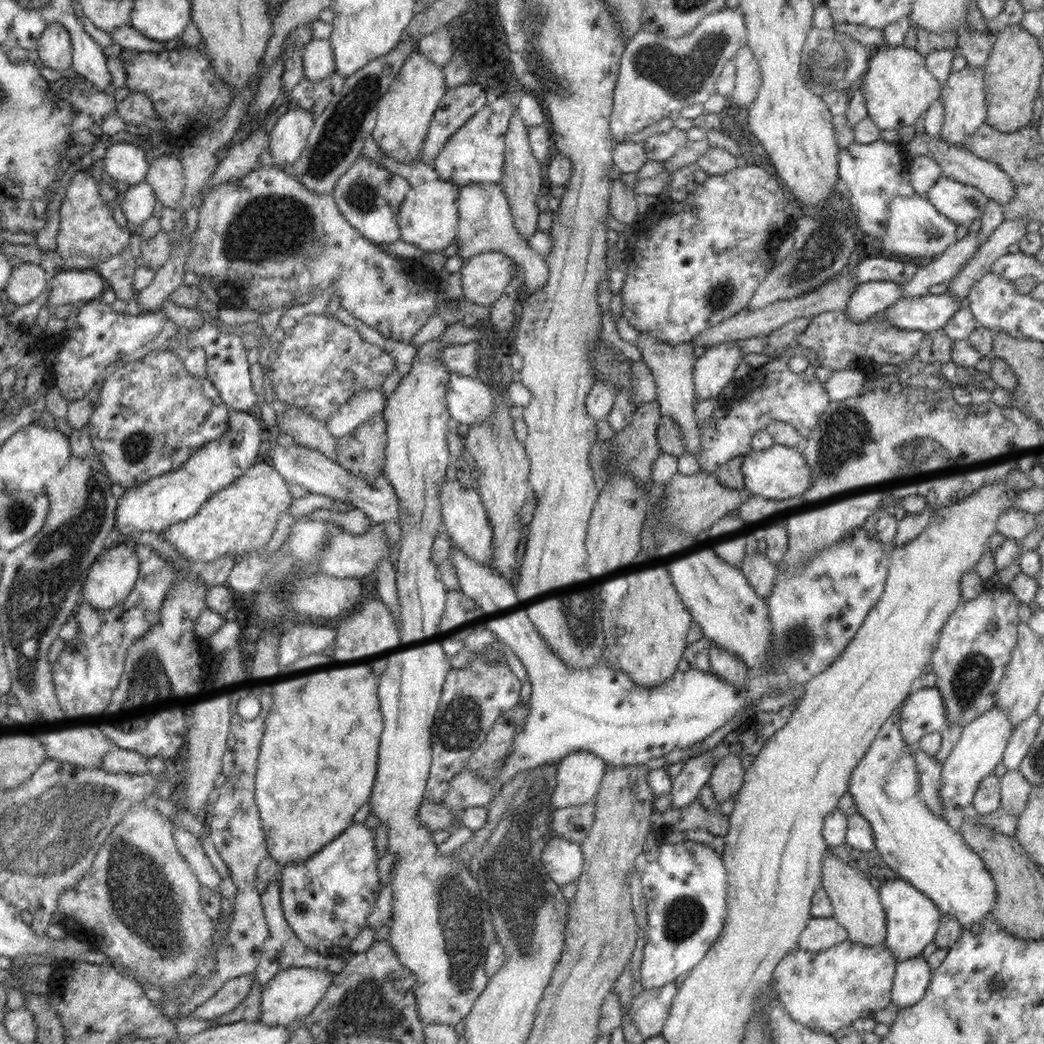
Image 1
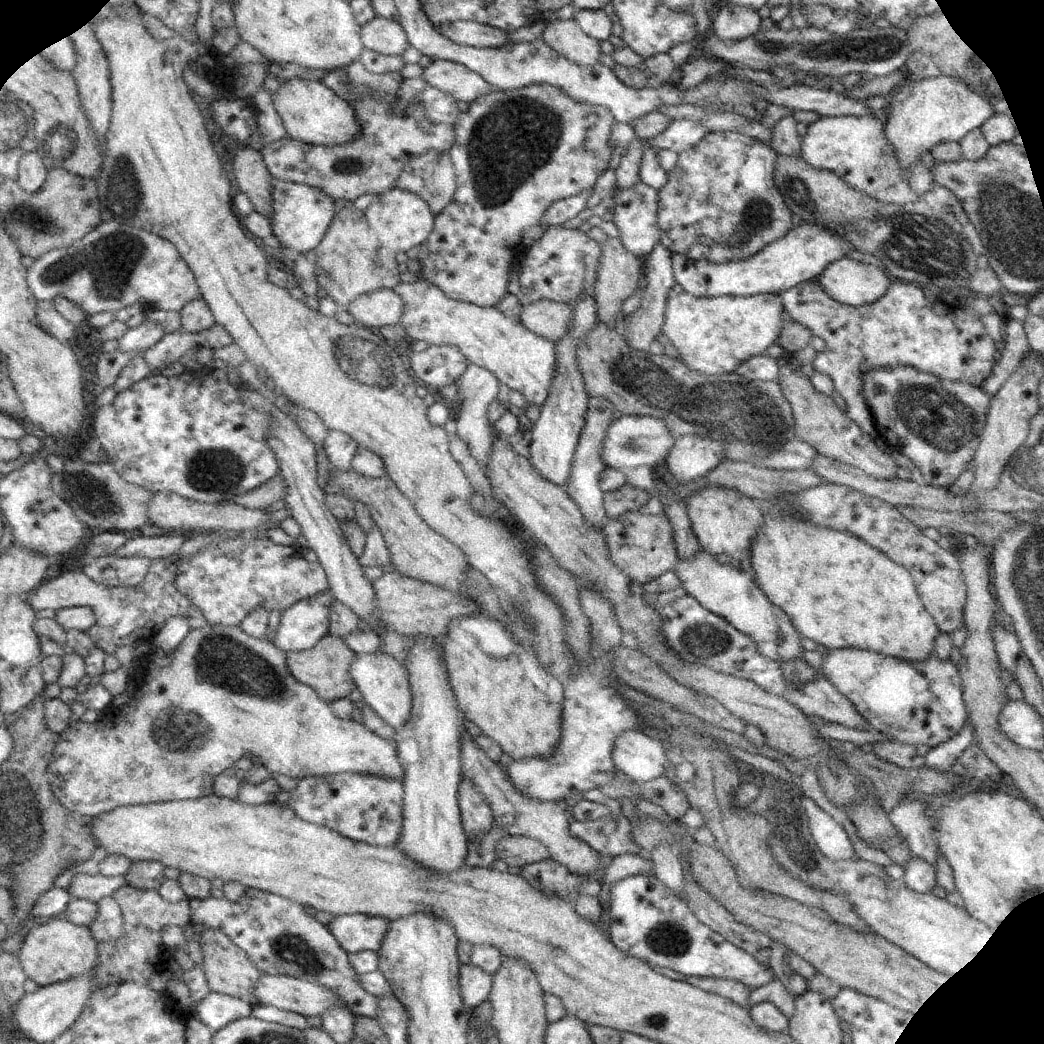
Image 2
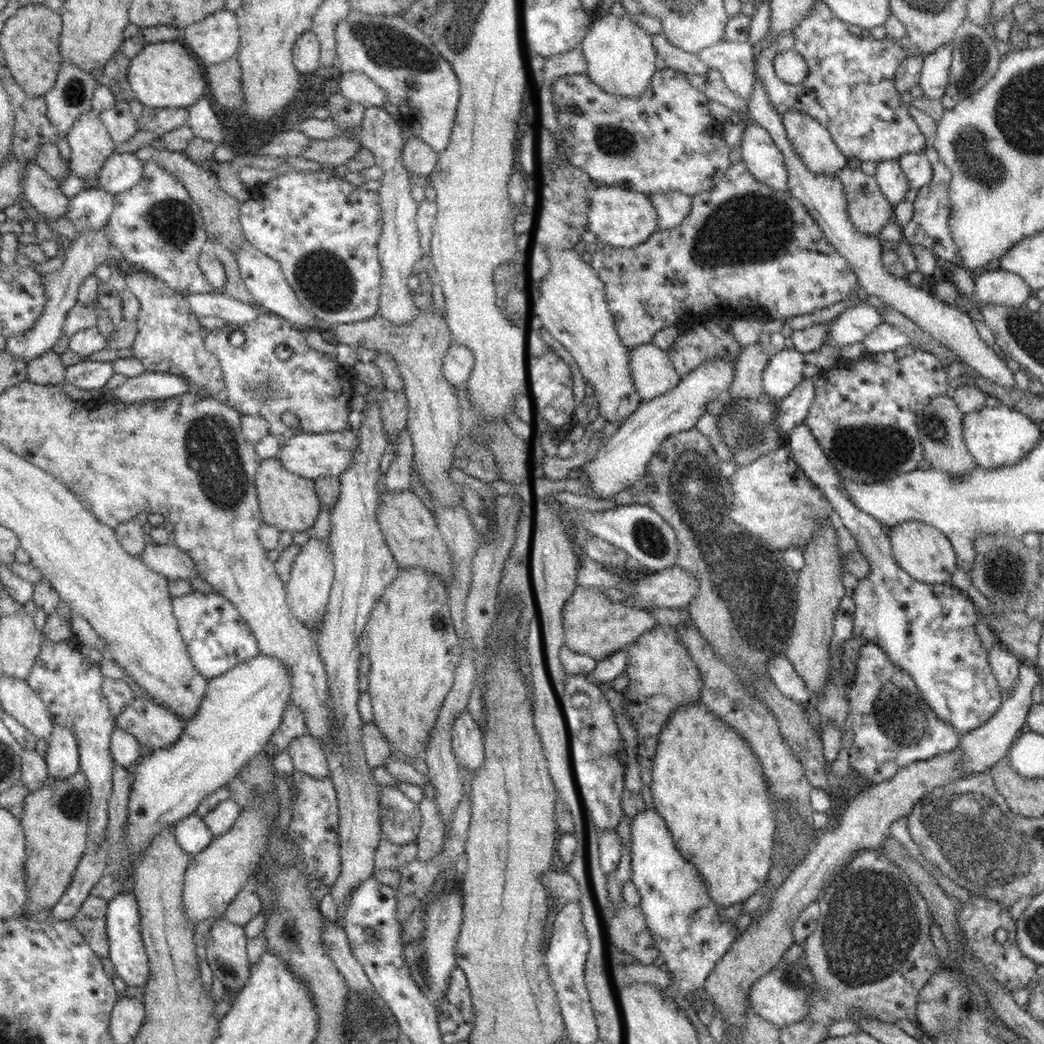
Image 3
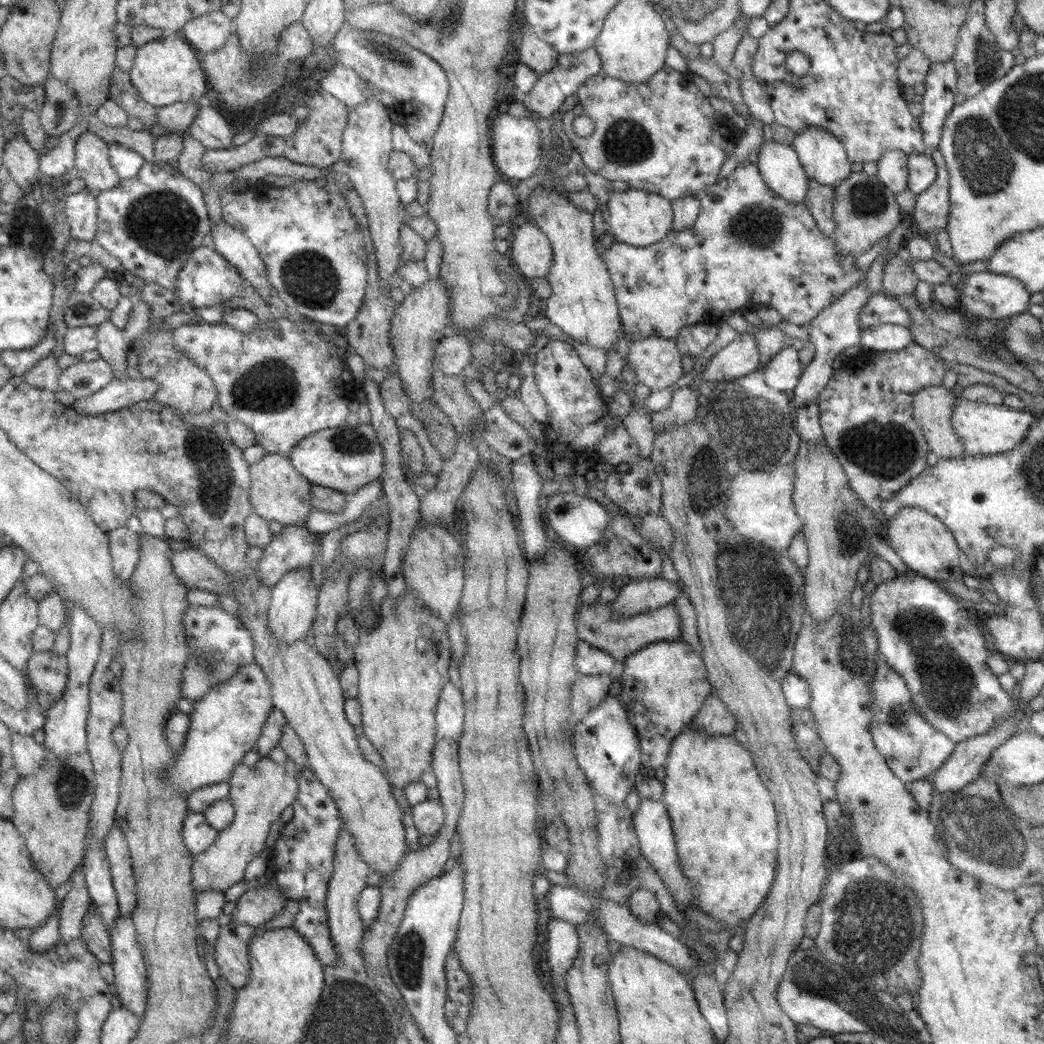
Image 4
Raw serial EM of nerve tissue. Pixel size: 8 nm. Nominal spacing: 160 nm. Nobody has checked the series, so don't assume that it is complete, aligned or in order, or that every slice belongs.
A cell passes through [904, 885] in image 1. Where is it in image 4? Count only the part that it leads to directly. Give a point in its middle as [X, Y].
[130, 977]

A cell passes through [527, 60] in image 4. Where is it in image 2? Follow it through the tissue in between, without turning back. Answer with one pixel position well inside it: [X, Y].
[252, 177]

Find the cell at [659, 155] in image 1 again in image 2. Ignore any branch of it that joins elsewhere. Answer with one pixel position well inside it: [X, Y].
[137, 340]

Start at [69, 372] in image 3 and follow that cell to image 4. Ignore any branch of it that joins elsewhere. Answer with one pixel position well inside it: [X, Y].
[82, 379]

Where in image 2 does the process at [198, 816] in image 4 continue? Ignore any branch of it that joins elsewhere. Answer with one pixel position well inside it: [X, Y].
[475, 986]

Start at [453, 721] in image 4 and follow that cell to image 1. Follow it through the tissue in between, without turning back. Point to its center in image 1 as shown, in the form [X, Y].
[579, 777]

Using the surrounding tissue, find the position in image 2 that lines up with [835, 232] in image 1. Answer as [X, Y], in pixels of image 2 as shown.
[92, 500]

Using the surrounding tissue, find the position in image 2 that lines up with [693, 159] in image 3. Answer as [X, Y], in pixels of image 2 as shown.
[420, 129]

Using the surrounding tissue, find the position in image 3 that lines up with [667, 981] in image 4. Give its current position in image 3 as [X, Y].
[653, 982]

